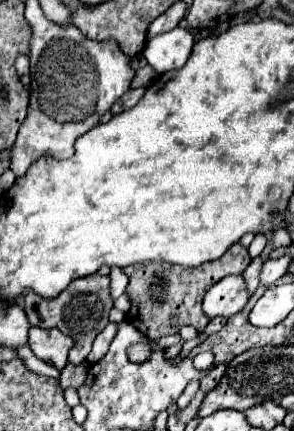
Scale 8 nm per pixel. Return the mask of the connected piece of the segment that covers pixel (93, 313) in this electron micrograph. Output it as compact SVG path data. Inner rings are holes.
M90 274L84 278L76 278L74 282L68 284L66 290L62 290L56 298L42 298L34 292L28 292L24 296L24 312L30 320L32 326L40 326L40 328L58 328L64 334L70 334L74 338L74 348L68 354L68 362L78 366L86 360L86 356L90 354L92 342L96 338L96 334L108 324L108 312L114 306L110 302L110 292L108 292L108 276L100 276L100 274ZM78 296L84 298L92 298L92 300L74 300Z

